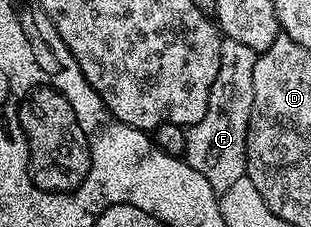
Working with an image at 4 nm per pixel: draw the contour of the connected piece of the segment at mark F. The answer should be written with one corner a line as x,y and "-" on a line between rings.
227,38
220,42
220,65
218,74
214,78
214,86
210,86
210,98
206,106
206,114
198,123
187,129
186,150
183,159
188,161
206,182
217,193
225,192
233,182
238,182
248,171
246,162
246,134
250,122
250,110
254,106
254,66
256,65
257,52
250,50
250,46
242,46
242,42
234,42

